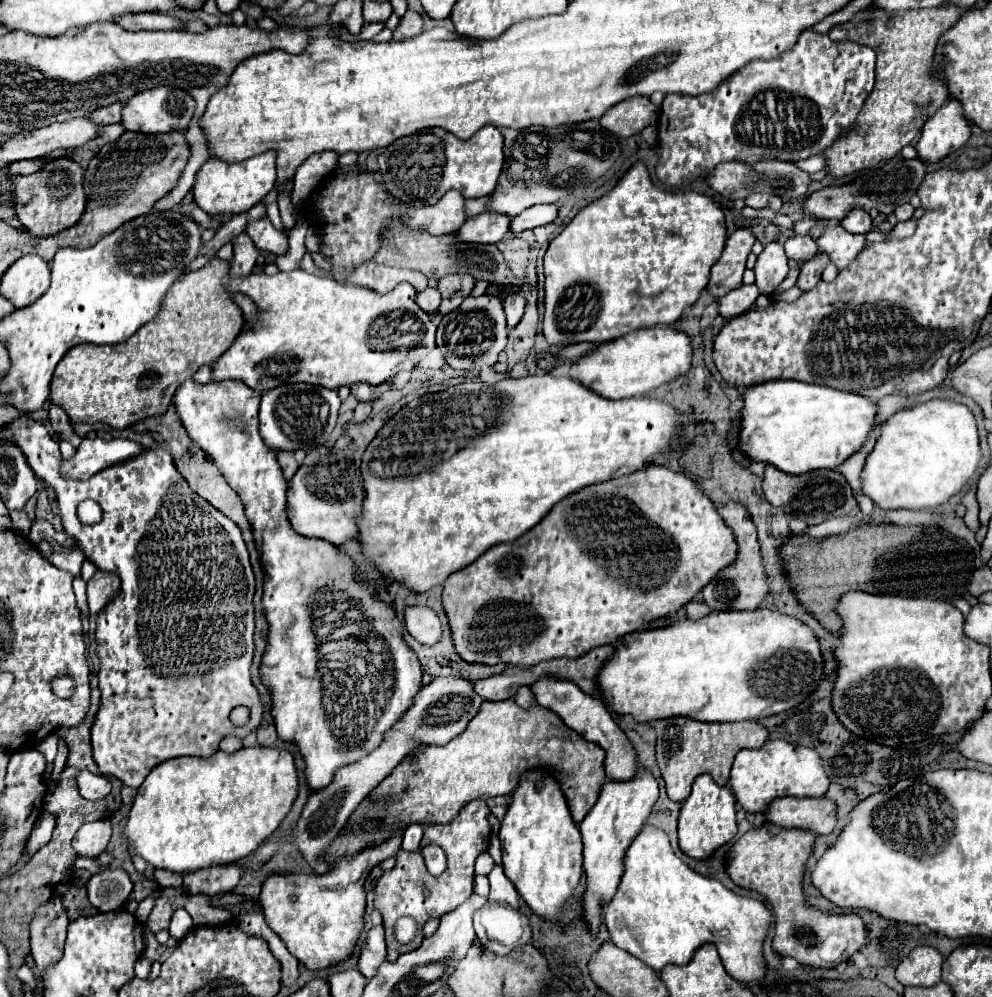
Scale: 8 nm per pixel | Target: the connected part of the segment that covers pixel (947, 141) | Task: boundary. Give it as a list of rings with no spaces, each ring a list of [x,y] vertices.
[[[950,99],[922,127],[922,137],[916,145],[918,157],[928,163],[938,163],[958,151],[970,139],[970,123],[962,117],[962,105]]]

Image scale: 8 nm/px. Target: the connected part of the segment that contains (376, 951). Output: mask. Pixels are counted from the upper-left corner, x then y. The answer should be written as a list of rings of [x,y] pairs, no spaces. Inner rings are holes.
[[[372,927],[366,935],[366,941],[362,945],[358,969],[362,975],[372,979],[380,967],[380,963],[386,959],[386,943],[384,943],[384,927]]]

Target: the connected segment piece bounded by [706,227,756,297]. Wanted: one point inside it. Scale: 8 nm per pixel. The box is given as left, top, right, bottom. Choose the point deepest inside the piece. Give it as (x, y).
(727, 272)

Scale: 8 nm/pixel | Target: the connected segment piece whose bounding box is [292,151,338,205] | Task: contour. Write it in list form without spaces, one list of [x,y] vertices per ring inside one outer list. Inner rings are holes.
[[[324,151],[308,157],[308,161],[304,161],[294,175],[292,203],[300,205],[322,183],[322,179],[336,169],[336,165],[338,165],[338,153],[334,151]]]

